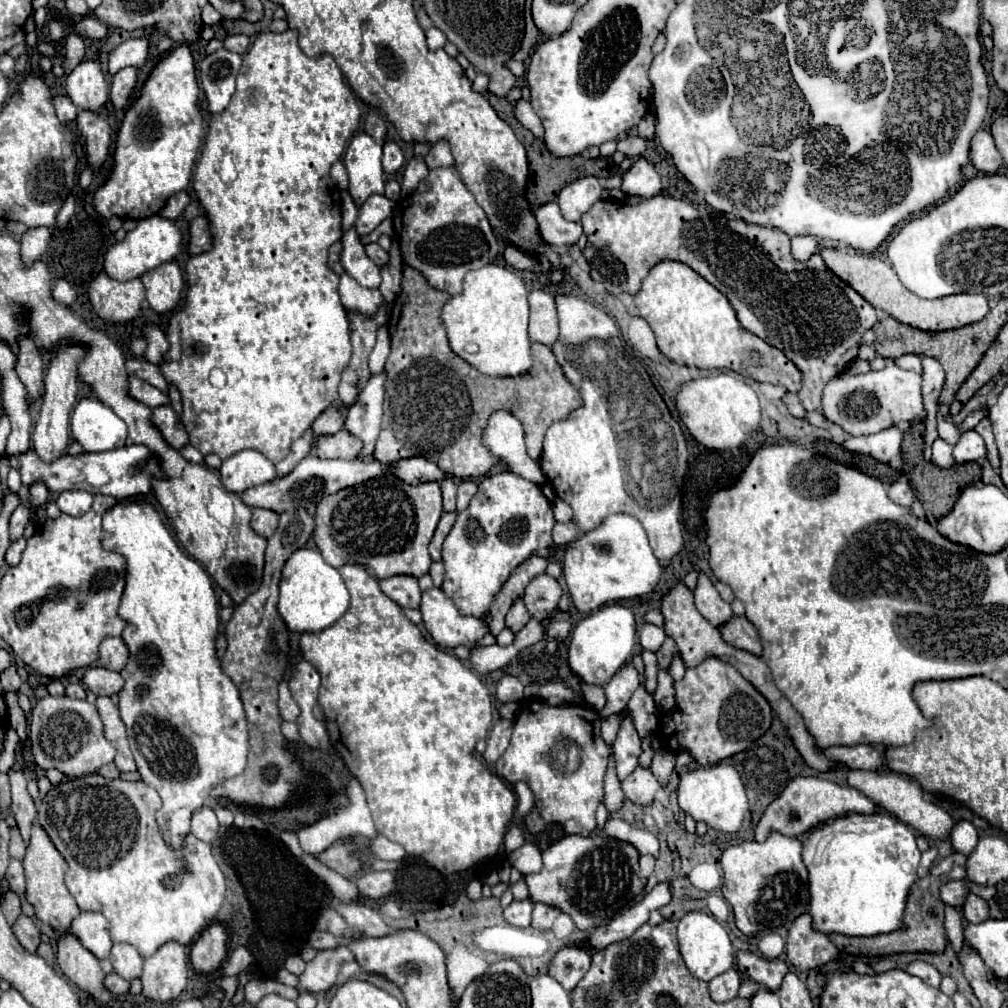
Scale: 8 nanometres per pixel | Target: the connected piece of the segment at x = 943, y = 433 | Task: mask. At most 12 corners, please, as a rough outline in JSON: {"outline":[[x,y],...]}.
{"outline":[[938,414],[938,434],[948,444],[956,444],[962,432],[940,420]]}

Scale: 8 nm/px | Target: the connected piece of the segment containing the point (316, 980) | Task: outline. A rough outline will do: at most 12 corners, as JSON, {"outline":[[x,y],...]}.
{"outline":[[346,944],[318,952],[306,964],[300,986],[310,994],[328,992],[342,960],[354,960]]}

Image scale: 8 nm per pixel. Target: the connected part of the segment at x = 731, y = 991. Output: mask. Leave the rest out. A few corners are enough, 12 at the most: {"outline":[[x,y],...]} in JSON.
{"outline":[[732,970],[710,980],[714,1002],[738,996],[740,976]]}

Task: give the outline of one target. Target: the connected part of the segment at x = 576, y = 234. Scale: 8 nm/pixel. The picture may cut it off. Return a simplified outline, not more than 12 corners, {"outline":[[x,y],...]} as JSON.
{"outline":[[558,202],[534,216],[546,244],[570,246],[582,236],[578,222],[562,218]]}

